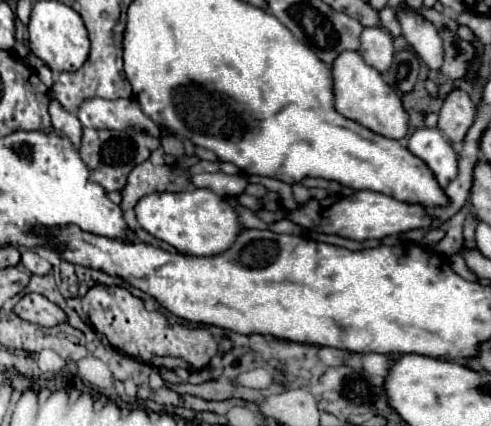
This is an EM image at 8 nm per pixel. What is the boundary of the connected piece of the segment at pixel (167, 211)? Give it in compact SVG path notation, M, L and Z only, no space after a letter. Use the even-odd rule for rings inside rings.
M189 189L185 193L151 193L135 207L137 223L153 237L173 245L179 253L213 257L225 253L237 239L241 225L235 207L211 189Z

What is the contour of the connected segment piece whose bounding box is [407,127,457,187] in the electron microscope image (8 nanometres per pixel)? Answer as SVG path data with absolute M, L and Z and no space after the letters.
M421 127L417 129L409 141L407 149L427 163L427 167L433 171L433 177L441 187L449 185L453 177L457 177L457 157L449 141L441 135L439 129Z

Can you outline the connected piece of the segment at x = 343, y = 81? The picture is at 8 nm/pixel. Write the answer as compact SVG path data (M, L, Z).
M345 51L339 53L331 65L333 69L333 97L335 97L335 109L365 125L373 133L379 133L389 139L403 139L407 135L407 125L409 125L409 115L403 109L401 97L389 89L389 85L383 81L381 73L367 65L363 57L357 51Z

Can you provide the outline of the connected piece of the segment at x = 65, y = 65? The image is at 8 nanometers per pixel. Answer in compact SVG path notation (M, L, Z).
M37 1L29 21L29 43L31 51L43 59L53 73L77 71L89 57L89 33L77 11L59 1Z

